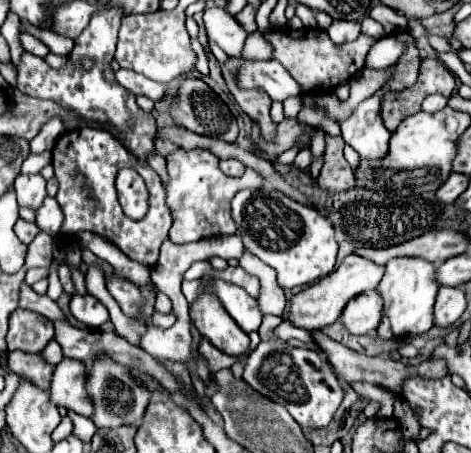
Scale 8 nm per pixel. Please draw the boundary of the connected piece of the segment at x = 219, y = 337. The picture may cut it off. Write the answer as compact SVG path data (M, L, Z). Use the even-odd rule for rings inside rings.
M202 295L196 303L192 303L190 317L202 337L206 337L222 353L238 357L250 349L248 335L234 325L232 317L224 313L220 301L212 295Z

